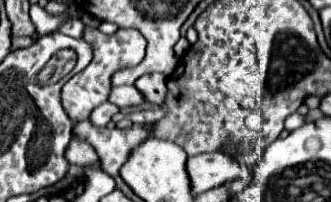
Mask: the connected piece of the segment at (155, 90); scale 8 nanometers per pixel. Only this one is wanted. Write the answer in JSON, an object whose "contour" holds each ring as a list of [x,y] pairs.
{"contour":[[[153,73],[153,75],[143,75],[135,81],[135,87],[143,93],[145,101],[151,103],[151,105],[161,105],[163,99],[165,99],[165,93],[167,93],[167,87],[165,87],[165,77],[161,73]]]}

